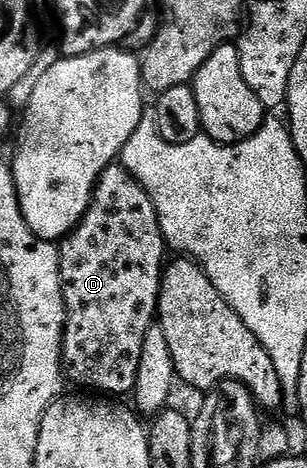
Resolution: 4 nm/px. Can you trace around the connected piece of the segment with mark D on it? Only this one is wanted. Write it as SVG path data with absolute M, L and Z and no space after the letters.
M113 164L101 172L79 227L58 243L58 247L61 292L67 309L67 328L63 333L66 377L103 396L130 395L135 389L137 368L141 365L145 332L149 332L157 318L159 289L165 269L165 243L153 200L123 165Z

